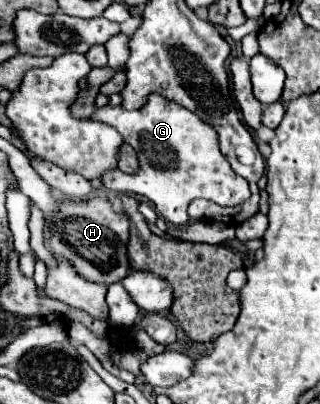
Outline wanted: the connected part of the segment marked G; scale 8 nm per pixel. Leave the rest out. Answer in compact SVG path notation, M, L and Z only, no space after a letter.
M150 95L142 111L122 111L122 107L104 105L92 113L92 119L114 127L122 133L124 143L132 145L138 155L138 171L124 173L118 168L108 169L102 175L106 189L116 193L142 195L156 205L156 213L172 225L188 223L188 205L194 199L210 199L224 207L234 207L250 197L248 183L236 175L220 153L216 131L198 119L192 111L178 107L170 99Z

